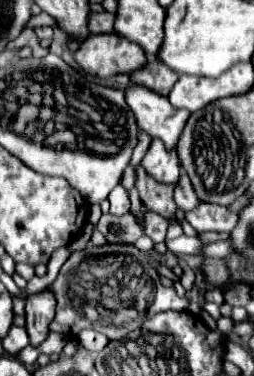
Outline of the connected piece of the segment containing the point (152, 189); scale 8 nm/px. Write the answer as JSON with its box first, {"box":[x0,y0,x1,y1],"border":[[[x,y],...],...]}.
{"box":[136,167,176,221],"border":[[[138,167],[138,175],[136,175],[136,189],[140,193],[140,199],[146,207],[150,207],[150,211],[172,219],[174,221],[174,209],[176,203],[172,199],[174,193],[174,185],[164,185],[154,181],[142,167]]]}

